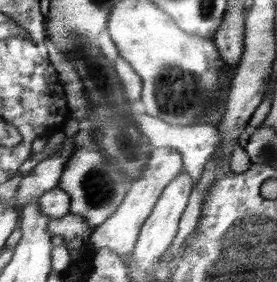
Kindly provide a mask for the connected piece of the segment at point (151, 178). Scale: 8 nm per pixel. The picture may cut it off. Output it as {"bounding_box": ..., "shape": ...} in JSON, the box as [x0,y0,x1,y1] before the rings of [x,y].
{"bounding_box":[90,147,187,260],"shape":[[[171,147],[153,149],[149,157],[148,167],[141,178],[134,180],[129,194],[123,199],[122,206],[105,223],[92,230],[90,244],[95,249],[115,251],[121,258],[128,260],[136,245],[140,228],[145,219],[151,214],[162,190],[182,171],[183,165],[187,163],[183,160],[181,154]]]}

